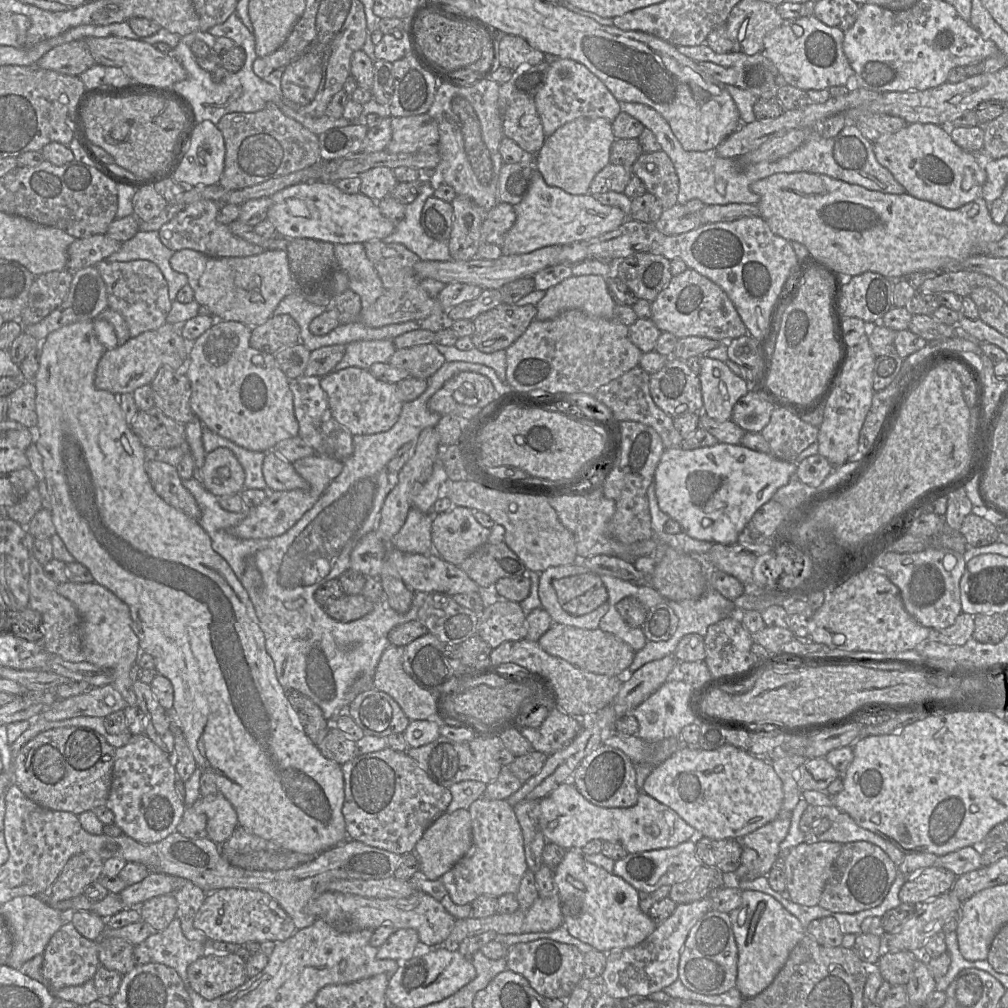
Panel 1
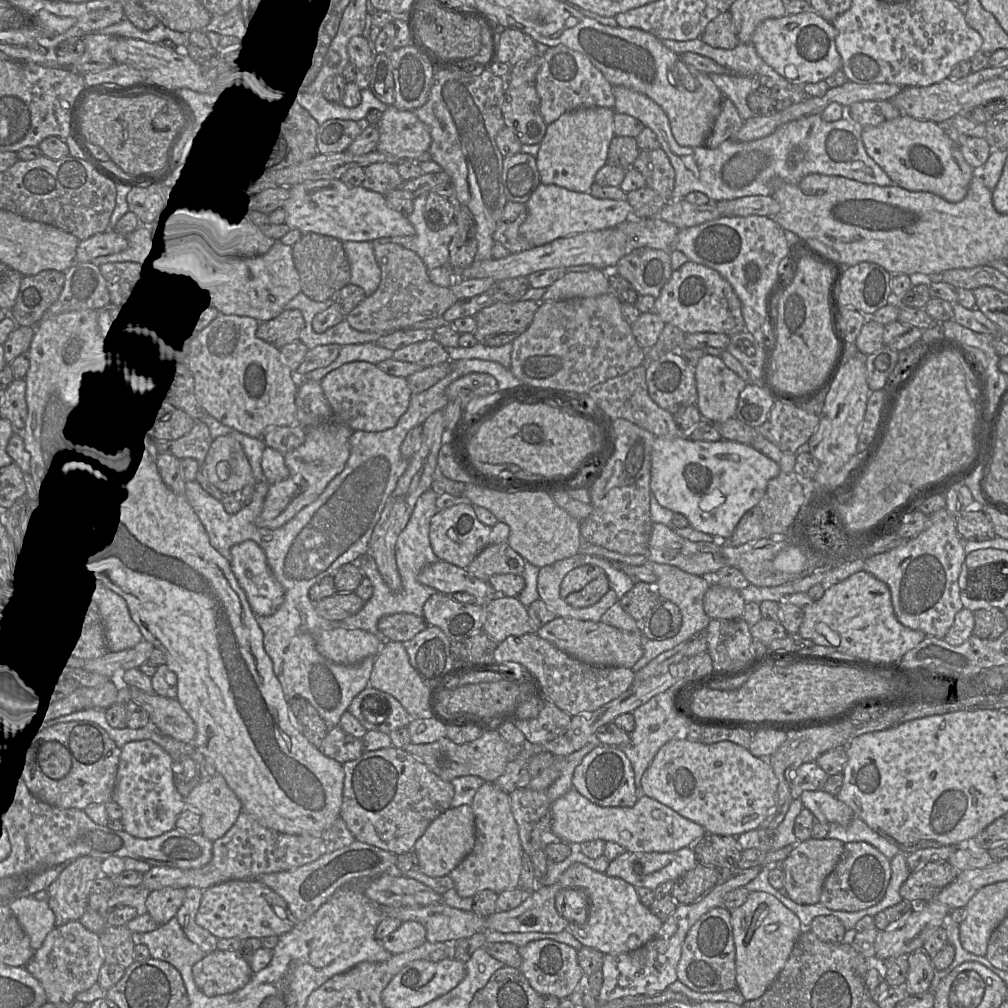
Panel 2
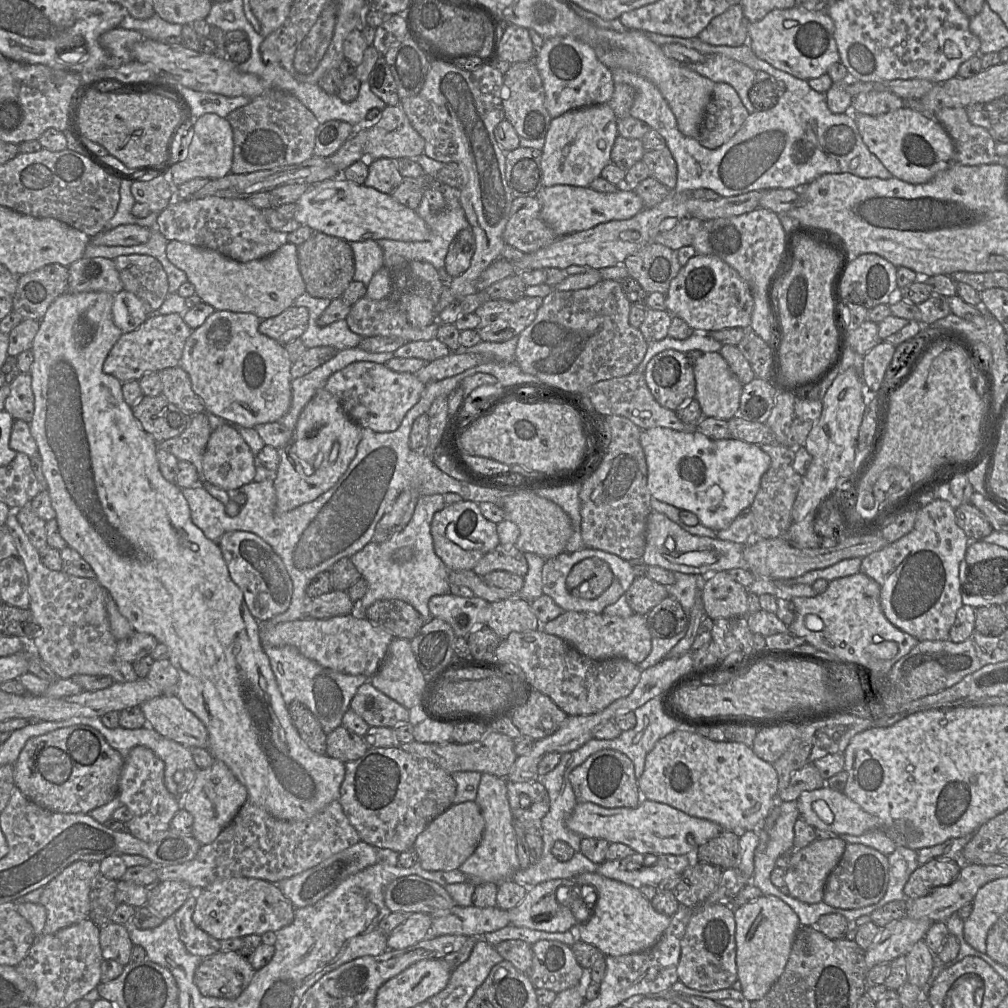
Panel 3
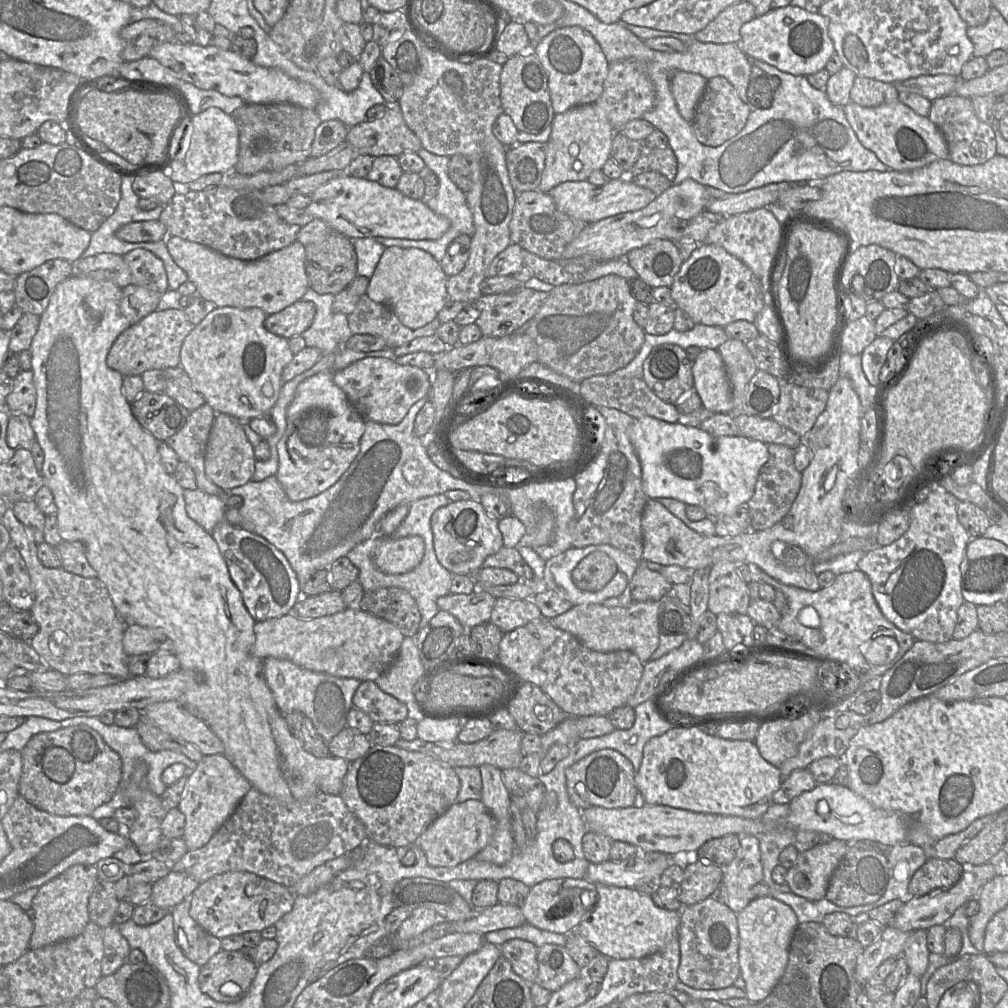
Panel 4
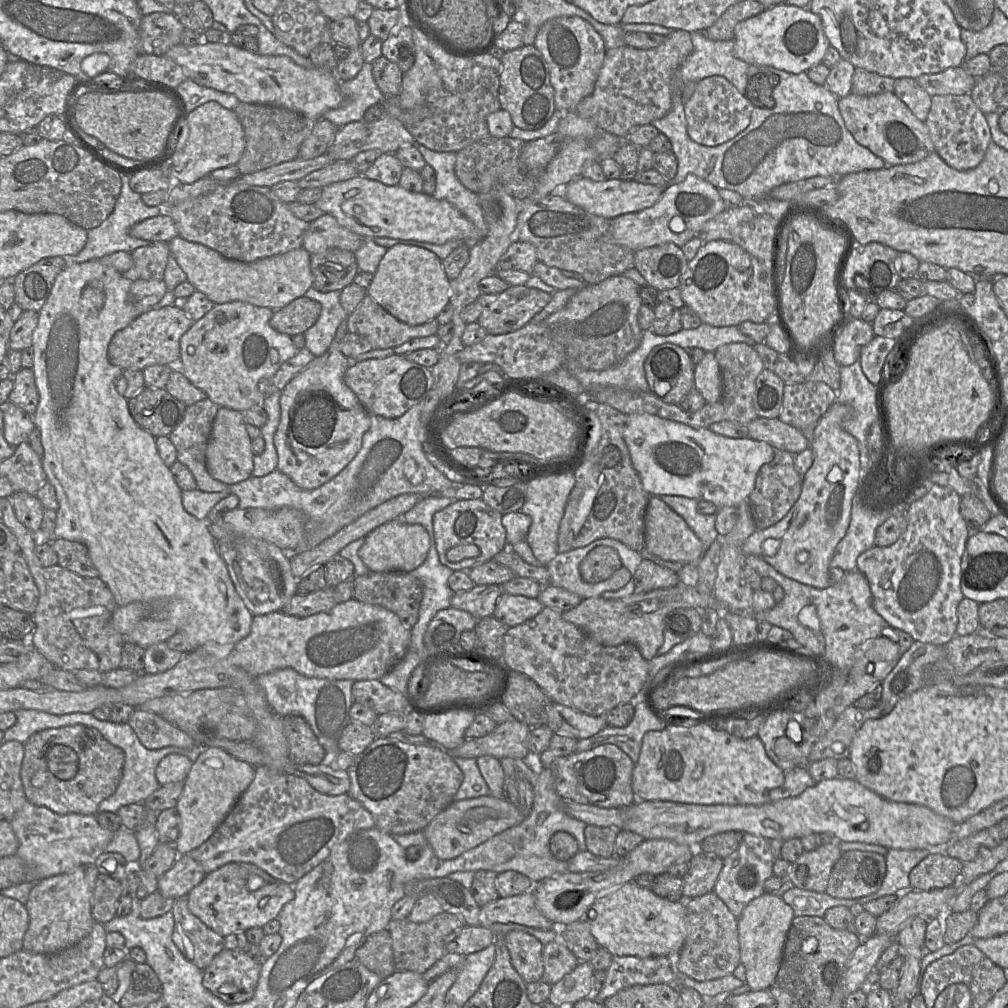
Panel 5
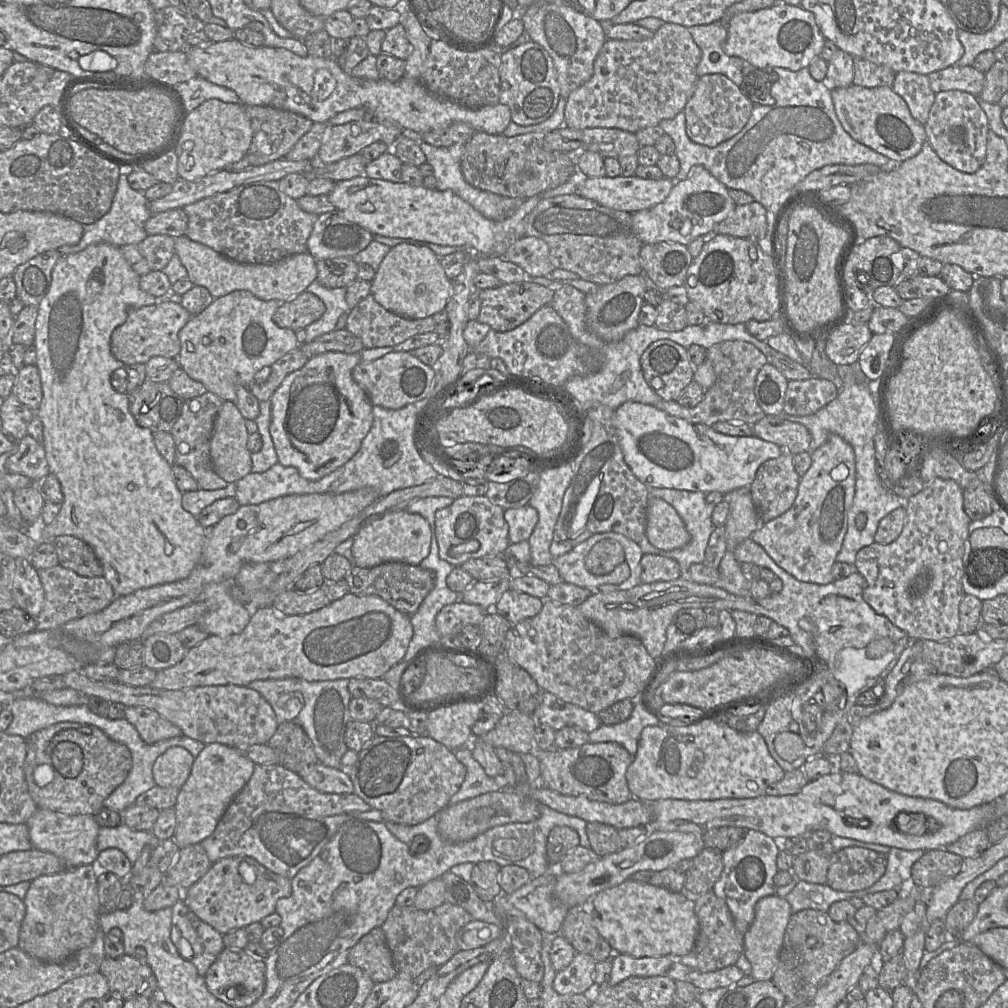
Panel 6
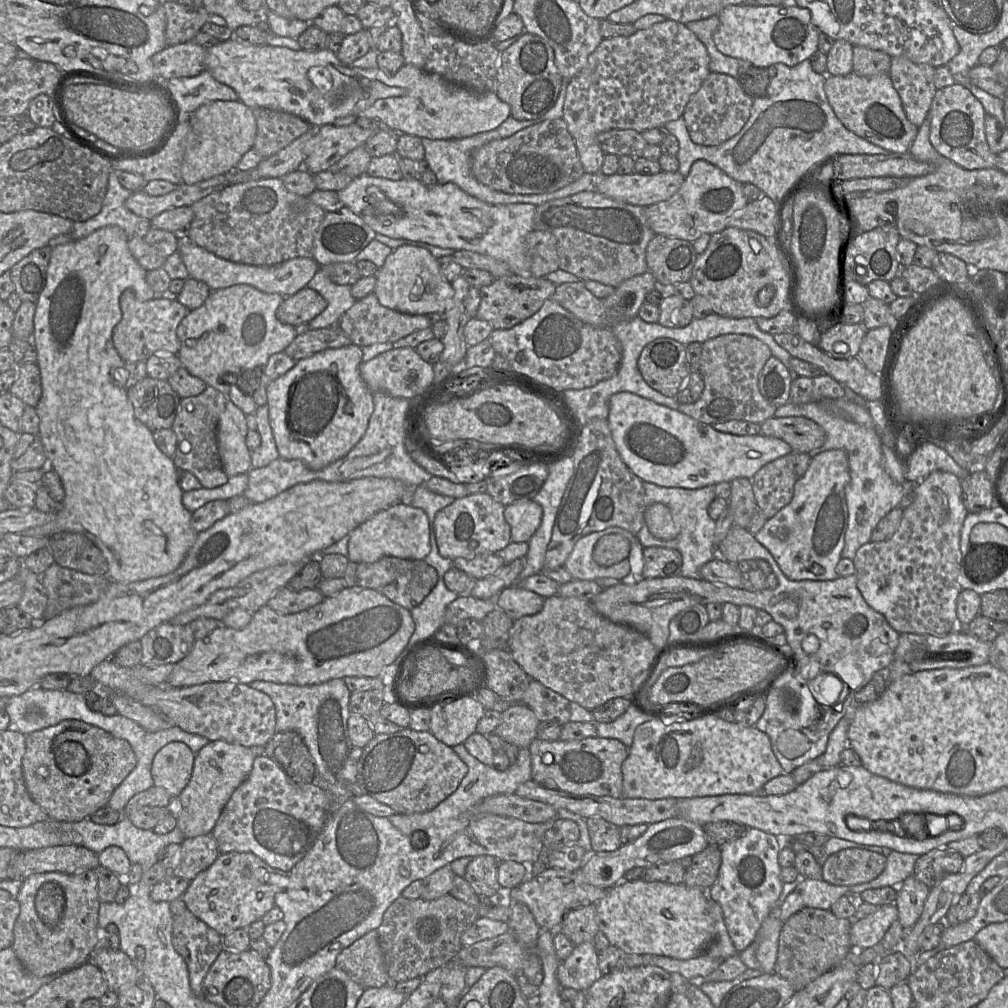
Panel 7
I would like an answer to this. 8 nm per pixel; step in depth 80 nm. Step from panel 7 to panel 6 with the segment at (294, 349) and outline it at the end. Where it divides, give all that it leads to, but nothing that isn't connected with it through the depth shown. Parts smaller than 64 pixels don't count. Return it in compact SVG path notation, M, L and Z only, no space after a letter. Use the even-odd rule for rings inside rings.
M347 329L333 330L323 334L311 342L299 344L299 348L308 358L318 354L336 351L343 353L361 353L364 349L360 338Z

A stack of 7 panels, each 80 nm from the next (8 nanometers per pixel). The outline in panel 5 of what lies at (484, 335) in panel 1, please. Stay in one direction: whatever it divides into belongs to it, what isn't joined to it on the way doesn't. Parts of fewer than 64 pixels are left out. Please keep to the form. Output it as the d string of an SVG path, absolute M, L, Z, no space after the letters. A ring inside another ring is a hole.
M526 285L509 286L505 291L497 294L481 293L477 301L482 306L482 312L477 322L488 334L511 333L529 323L536 314L545 308L551 298L551 294Z

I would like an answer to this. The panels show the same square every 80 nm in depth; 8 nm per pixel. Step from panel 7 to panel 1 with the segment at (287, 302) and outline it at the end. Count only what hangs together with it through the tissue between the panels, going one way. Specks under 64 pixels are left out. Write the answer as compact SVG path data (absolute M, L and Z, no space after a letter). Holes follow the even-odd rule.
M289 314L272 315L265 323L251 328L250 346L265 353L275 355L284 348L301 343L300 326Z

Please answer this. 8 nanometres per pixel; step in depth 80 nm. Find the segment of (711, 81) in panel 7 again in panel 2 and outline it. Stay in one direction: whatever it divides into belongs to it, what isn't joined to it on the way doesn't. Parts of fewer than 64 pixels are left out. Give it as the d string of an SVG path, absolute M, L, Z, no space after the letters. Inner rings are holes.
M724 97L721 103L721 111L715 120L705 146L710 149L717 148L725 140L733 138L742 128L743 123L744 120L733 102Z

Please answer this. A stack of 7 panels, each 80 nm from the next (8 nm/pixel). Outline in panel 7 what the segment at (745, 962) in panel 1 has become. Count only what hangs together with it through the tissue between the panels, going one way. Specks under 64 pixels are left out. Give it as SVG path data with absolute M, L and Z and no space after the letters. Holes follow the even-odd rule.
M779 907L774 908L762 922L756 935L756 957L763 973L773 973L777 959L778 941L784 925L779 918Z

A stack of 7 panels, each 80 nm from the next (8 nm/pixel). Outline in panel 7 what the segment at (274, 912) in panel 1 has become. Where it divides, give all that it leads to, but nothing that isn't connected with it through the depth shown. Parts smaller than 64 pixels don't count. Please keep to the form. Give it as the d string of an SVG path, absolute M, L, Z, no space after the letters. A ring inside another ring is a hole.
M229 852L220 854L211 866L190 881L182 899L199 920L225 936L261 920L275 906L275 895L285 891L288 883L287 872L269 866L255 854Z

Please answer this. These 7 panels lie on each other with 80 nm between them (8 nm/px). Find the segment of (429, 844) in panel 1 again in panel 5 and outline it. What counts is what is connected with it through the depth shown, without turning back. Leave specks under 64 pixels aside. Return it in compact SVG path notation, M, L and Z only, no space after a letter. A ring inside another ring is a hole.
M491 795L452 802L440 812L422 831L434 854L442 860L450 860L482 844L504 830L517 826L525 817L506 798Z

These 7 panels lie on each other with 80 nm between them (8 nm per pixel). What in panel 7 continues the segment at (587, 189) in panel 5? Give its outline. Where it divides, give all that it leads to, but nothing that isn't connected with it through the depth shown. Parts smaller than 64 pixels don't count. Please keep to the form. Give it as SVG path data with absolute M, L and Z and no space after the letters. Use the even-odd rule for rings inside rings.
M661 171L654 175L598 174L594 177L592 190L620 202L648 207L671 198L685 179L679 171Z

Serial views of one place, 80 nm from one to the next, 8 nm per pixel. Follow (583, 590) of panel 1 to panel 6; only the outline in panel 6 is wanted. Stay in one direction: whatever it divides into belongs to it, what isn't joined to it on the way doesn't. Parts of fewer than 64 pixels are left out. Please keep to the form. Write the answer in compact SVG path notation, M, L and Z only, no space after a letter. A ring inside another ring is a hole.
M614 539L597 542L585 559L586 569L594 575L605 575L626 560L622 545Z

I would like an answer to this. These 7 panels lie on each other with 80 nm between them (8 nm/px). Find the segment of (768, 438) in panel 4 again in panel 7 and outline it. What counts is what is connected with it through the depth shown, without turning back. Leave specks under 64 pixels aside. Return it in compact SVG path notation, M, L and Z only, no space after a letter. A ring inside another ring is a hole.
M802 416L771 417L760 424L760 434L779 438L792 449L792 453L807 453L822 446L826 440L824 429Z

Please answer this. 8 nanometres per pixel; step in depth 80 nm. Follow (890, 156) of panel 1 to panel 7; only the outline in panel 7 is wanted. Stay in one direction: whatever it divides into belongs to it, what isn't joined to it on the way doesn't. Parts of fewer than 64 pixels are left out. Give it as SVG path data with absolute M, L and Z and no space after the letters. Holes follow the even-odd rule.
M851 72L845 76L827 76L824 90L830 106L840 122L861 138L894 154L906 154L918 127L908 121L901 99L889 74L862 77Z

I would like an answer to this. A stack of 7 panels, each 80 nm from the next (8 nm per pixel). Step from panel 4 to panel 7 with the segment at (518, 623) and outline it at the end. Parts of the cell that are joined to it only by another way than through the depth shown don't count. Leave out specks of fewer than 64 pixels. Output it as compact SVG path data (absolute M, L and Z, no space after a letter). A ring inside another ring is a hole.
M510 586L501 590L494 600L496 607L515 621L540 612L545 598L522 587Z

